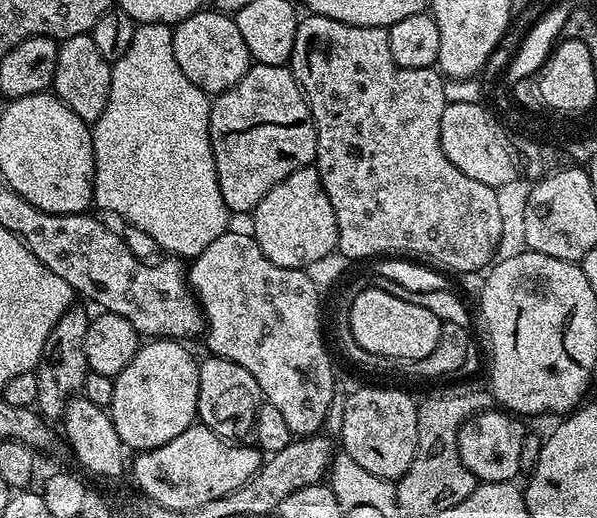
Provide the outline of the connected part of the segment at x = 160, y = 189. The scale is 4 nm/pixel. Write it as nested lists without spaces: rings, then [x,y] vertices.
[[[140,23],[133,33],[133,45],[116,63],[111,64],[111,84],[109,85],[109,101],[101,113],[101,117],[96,119],[91,127],[91,140],[93,141],[93,153],[95,154],[95,194],[93,196],[94,206],[100,207],[103,211],[108,211],[111,215],[120,215],[124,224],[142,229],[149,233],[153,241],[157,241],[160,252],[171,257],[182,257],[190,261],[195,256],[200,255],[209,245],[209,241],[217,241],[217,237],[224,235],[229,229],[227,223],[233,219],[232,212],[228,211],[225,205],[225,197],[221,197],[221,185],[217,185],[217,165],[213,161],[213,149],[211,148],[211,138],[209,137],[209,113],[211,112],[212,96],[201,90],[189,77],[185,77],[185,72],[181,65],[177,65],[177,57],[173,57],[173,37],[172,28],[165,23]]]

